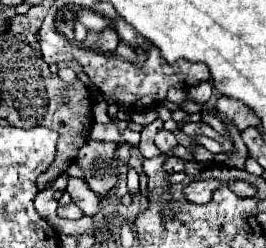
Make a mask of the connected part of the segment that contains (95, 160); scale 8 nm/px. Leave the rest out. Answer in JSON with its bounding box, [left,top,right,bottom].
[75,140,121,200]

